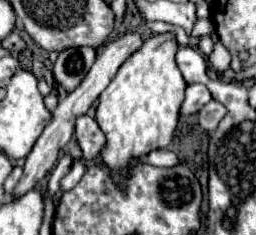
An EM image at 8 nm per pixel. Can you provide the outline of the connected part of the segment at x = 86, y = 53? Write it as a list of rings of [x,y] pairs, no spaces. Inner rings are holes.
[[[89,46],[67,48],[59,52],[59,58],[53,66],[53,76],[67,92],[75,90],[77,84],[85,78],[89,68],[95,62],[95,50]]]

